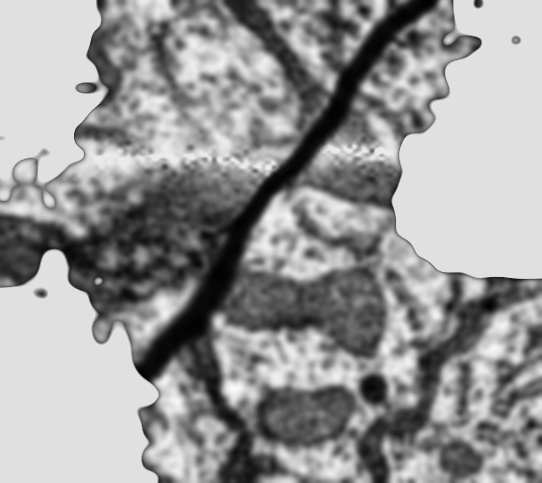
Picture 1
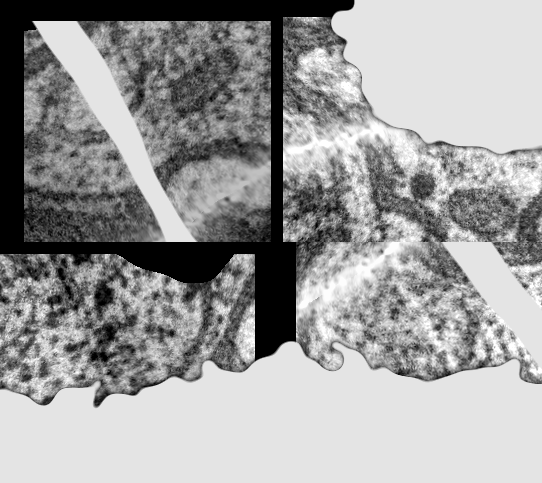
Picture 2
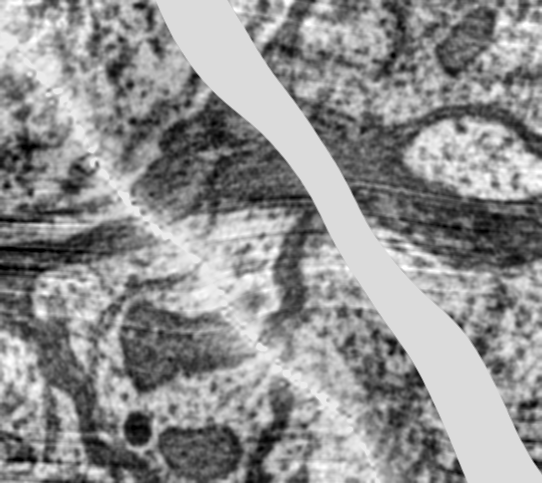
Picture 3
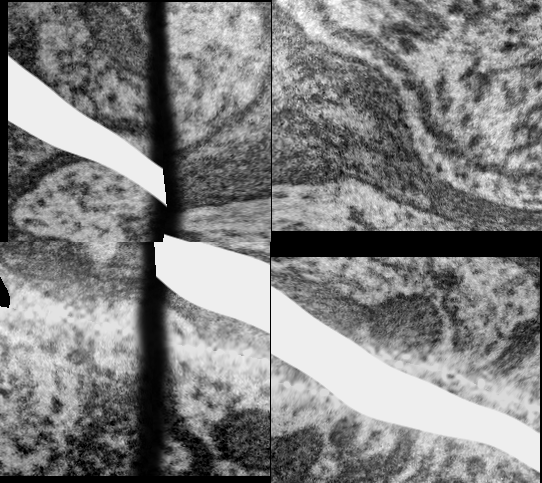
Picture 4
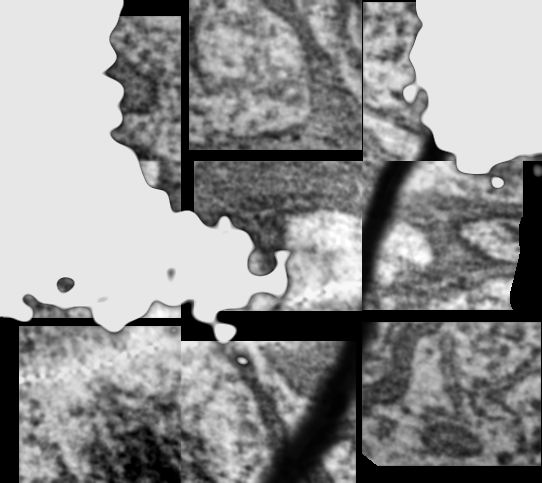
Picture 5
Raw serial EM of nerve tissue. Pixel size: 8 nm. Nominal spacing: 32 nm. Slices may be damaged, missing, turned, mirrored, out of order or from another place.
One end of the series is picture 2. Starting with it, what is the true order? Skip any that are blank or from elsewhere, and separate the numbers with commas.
2, 5, 3, 1, 4

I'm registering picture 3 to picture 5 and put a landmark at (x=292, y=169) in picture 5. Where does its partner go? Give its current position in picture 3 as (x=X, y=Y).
(x=273, y=169)

